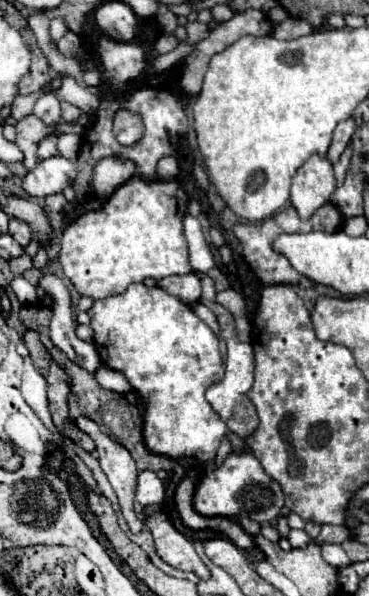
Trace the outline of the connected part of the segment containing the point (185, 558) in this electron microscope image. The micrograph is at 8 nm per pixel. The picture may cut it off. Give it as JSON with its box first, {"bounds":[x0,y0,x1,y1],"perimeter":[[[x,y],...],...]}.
{"bounds":[144,513,210,579],"perimeter":[[[164,513],[148,515],[144,519],[144,525],[152,531],[156,551],[166,563],[182,571],[192,571],[200,579],[210,579],[210,571],[198,555],[196,541],[200,540],[190,541],[188,537],[184,537],[180,531],[174,529],[174,525],[168,521]]]}

